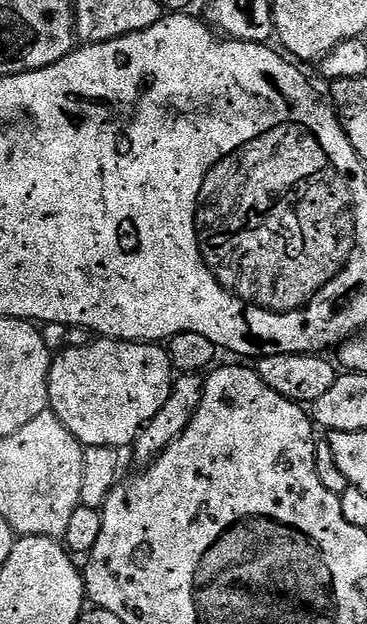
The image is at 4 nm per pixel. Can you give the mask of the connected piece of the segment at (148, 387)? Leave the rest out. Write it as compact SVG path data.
M97 338L89 346L65 348L51 363L48 405L50 411L86 447L123 450L161 410L174 384L175 371L166 349L155 342Z

